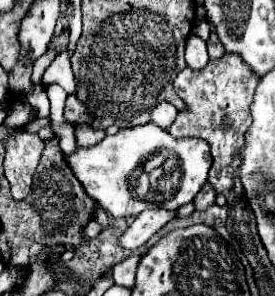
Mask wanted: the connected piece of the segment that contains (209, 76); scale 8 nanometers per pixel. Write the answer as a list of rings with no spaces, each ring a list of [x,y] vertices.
[[[225,53],[217,61],[209,61],[203,69],[183,69],[175,81],[175,93],[185,101],[187,109],[177,113],[175,123],[169,127],[169,133],[177,139],[181,137],[199,137],[209,143],[213,167],[209,171],[209,183],[217,193],[227,193],[233,187],[235,171],[241,165],[241,145],[245,145],[245,133],[251,125],[249,105],[259,77],[237,57],[237,53]]]

